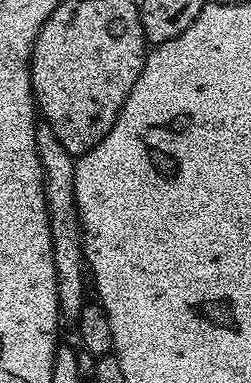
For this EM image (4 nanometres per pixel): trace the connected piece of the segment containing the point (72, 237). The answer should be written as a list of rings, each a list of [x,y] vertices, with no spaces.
[[[37,122],[36,127],[37,158],[40,159],[45,209],[49,213],[49,234],[52,235],[53,262],[56,266],[59,316],[61,322],[72,329],[77,326],[80,311],[86,304],[86,264],[78,208],[75,205],[75,158],[65,150],[47,123]]]

